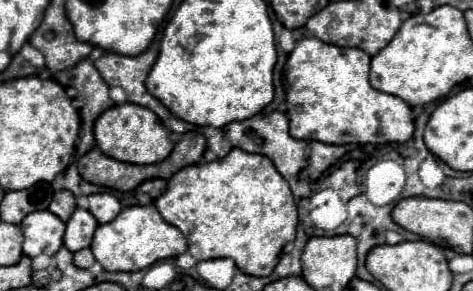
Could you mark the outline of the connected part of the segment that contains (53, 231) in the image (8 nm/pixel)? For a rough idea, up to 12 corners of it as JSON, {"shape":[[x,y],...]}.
{"shape":[[50,211],[22,221],[24,255],[54,255],[64,221]]}

